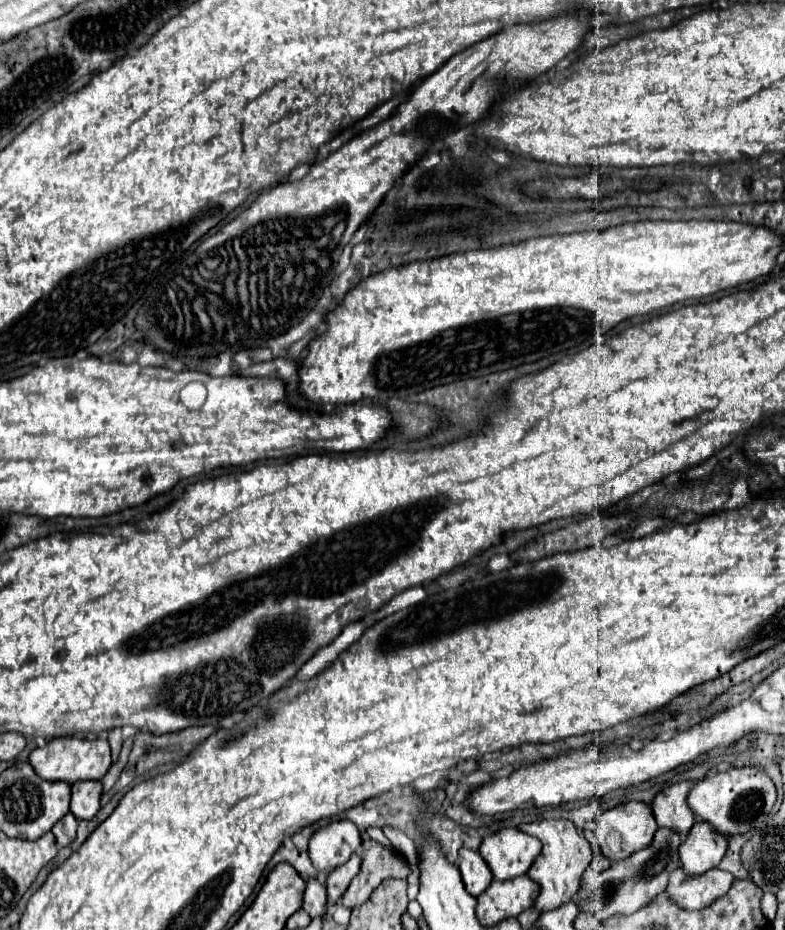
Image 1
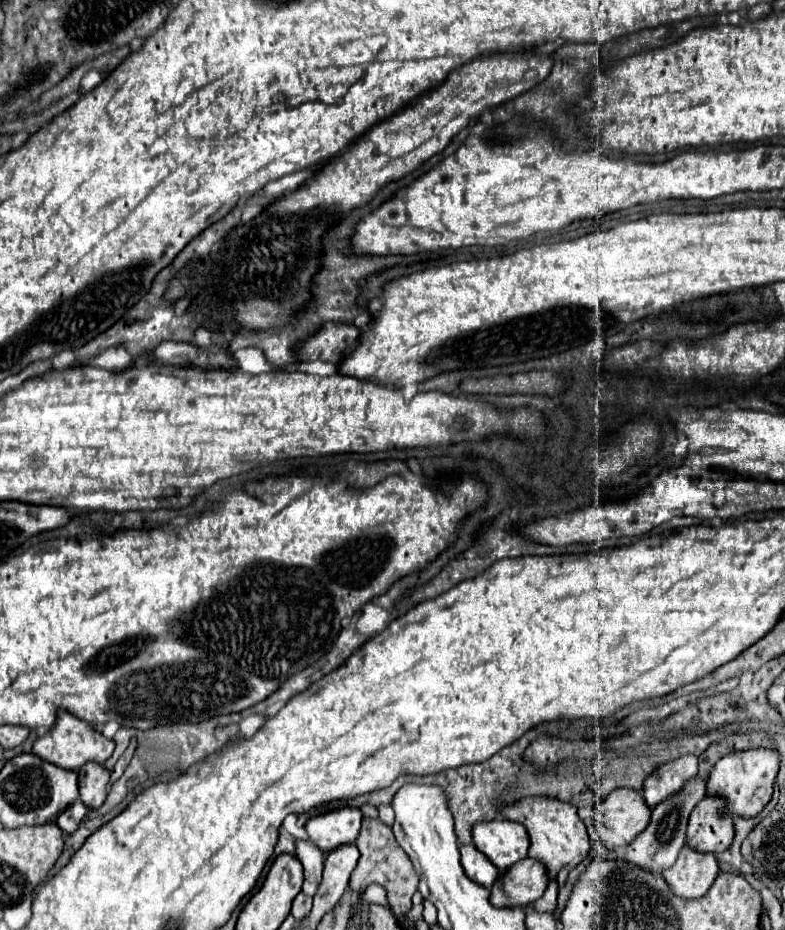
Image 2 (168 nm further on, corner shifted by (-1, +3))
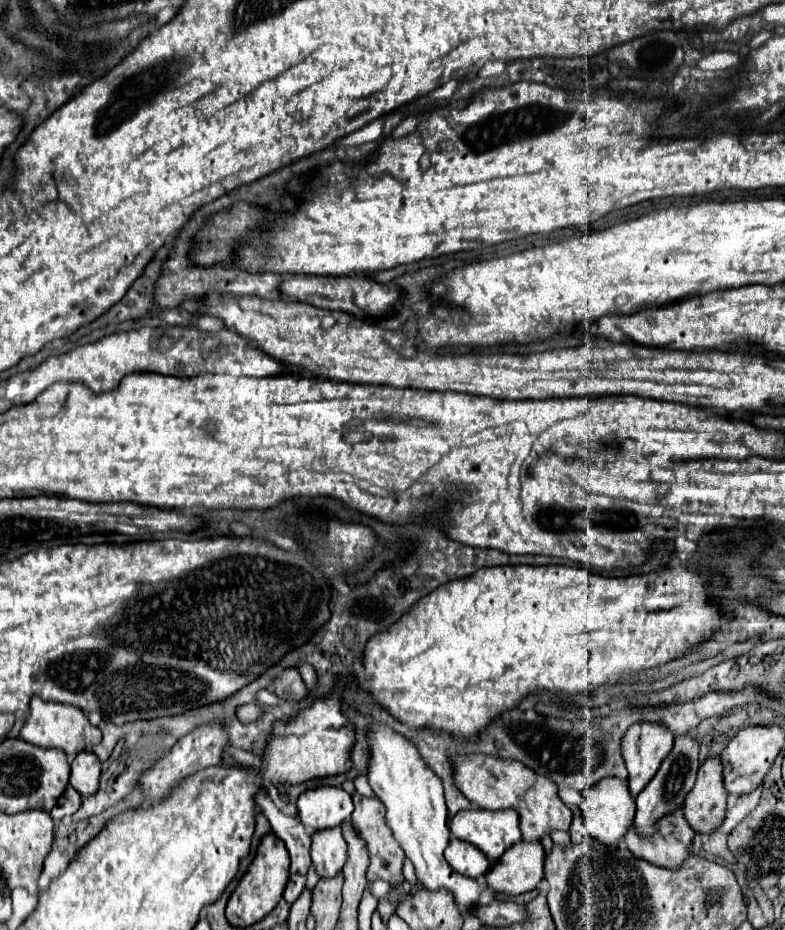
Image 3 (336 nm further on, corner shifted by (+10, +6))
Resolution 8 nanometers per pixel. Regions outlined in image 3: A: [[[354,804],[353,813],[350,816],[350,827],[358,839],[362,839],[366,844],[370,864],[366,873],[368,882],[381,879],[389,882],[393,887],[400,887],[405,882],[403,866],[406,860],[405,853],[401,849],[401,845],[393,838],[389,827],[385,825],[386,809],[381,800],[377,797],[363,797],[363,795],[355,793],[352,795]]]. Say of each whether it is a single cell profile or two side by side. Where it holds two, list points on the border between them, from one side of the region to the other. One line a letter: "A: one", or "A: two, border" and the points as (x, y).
A: one

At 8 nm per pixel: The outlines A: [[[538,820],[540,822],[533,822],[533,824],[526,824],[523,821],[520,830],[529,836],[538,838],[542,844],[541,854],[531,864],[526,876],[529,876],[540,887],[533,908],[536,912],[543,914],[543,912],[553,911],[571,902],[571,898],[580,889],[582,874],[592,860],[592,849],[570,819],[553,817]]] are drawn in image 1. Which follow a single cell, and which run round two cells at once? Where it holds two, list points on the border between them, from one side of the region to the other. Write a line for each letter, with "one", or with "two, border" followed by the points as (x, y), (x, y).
A: one

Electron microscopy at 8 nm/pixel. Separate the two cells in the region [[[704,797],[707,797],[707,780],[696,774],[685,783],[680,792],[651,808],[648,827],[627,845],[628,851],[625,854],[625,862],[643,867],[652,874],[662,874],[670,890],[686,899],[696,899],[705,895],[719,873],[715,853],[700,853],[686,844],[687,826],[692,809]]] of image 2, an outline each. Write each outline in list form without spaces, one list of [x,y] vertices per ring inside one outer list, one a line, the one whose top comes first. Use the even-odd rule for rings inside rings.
[[[696,774],[689,779],[680,792],[667,797],[664,802],[651,808],[651,819],[646,829],[632,840],[627,846],[625,862],[633,863],[633,866],[643,867],[652,874],[661,874],[674,865],[682,846],[687,842],[687,826],[692,809],[704,797],[707,797],[707,780]]]
[[[685,843],[674,865],[661,874],[674,894],[696,899],[710,889],[718,876],[718,866],[715,853],[700,853]]]

